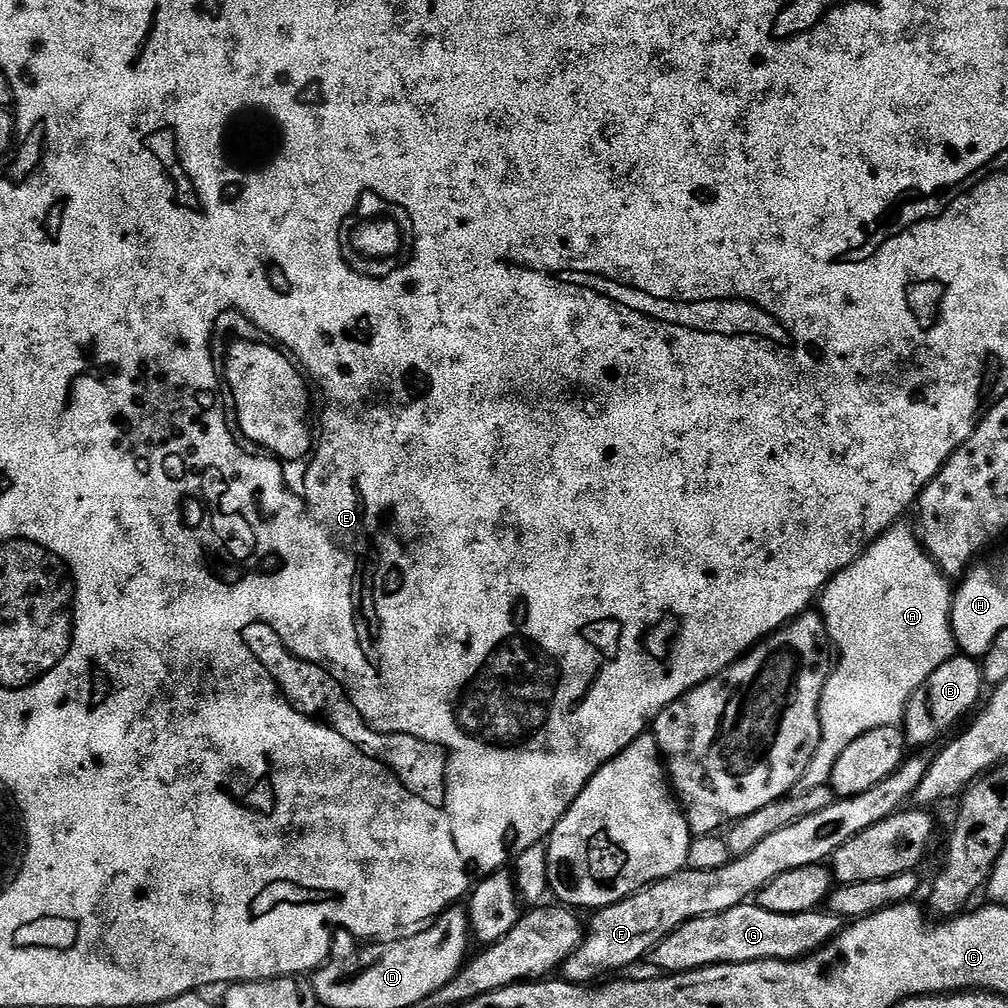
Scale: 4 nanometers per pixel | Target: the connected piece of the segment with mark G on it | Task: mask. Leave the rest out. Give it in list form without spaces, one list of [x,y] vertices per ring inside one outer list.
[[[759,903],[739,904],[722,914],[694,918],[674,934],[662,938],[650,953],[650,961],[660,974],[689,972],[715,964],[741,964],[759,960],[800,960],[817,952],[842,931],[841,917],[827,910],[802,914],[774,914]]]

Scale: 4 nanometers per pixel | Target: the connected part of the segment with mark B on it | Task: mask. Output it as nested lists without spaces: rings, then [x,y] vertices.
[[[963,654],[951,656],[949,660],[942,662],[942,666],[938,666],[938,670],[934,670],[934,674],[930,674],[930,678],[926,678],[924,685],[912,695],[902,721],[905,741],[911,747],[913,744],[916,747],[913,749],[916,750],[924,750],[920,748],[926,747],[927,744],[939,745],[949,735],[947,732],[963,716],[971,717],[977,711],[985,695],[984,691],[986,692],[986,685],[981,661]]]

